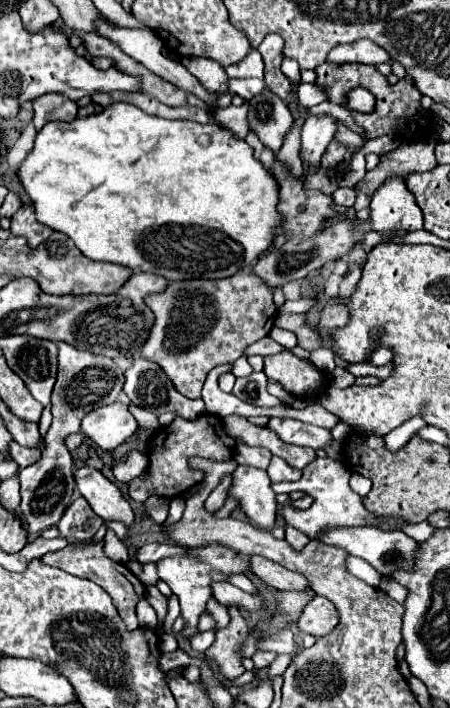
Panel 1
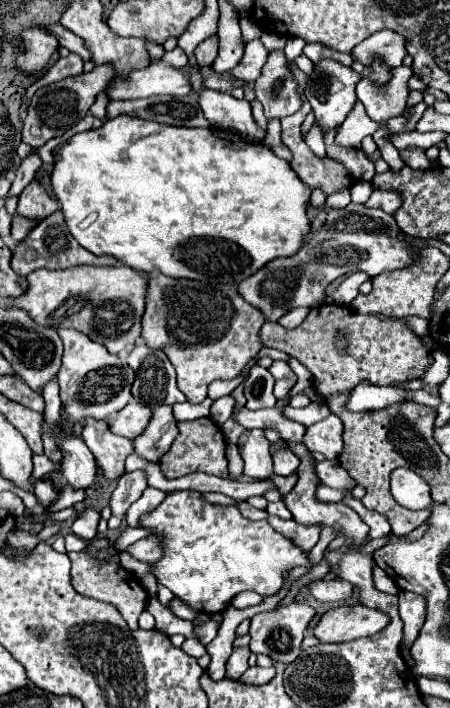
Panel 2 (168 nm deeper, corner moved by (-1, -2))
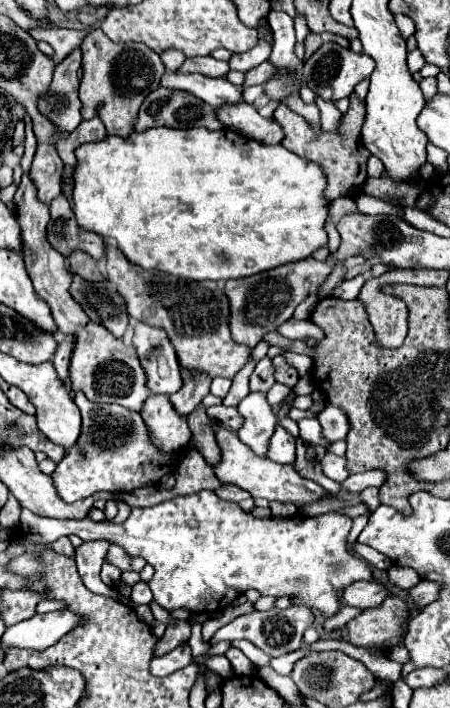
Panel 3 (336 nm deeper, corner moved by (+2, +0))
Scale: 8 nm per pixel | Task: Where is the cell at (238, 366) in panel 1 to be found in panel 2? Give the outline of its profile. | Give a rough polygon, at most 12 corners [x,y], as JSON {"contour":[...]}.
{"contour":[[242,375],[234,379],[218,379],[208,387],[210,399],[228,395],[244,383]]}

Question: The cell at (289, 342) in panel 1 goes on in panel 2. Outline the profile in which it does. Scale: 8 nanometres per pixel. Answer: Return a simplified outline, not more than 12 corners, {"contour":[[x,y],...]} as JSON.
{"contour":[[296,357],[288,359],[290,369],[298,375],[298,383],[290,395],[312,385],[312,375]]}

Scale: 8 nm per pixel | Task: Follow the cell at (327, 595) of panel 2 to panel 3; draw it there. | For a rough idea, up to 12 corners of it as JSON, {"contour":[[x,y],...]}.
{"contour":[[357,581],[345,589],[349,607],[379,607],[389,589],[377,581]]}

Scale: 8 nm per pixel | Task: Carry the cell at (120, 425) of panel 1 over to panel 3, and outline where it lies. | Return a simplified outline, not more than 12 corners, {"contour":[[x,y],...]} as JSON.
{"contour":[[151,395],[141,411],[153,443],[181,451],[187,415],[169,395]]}

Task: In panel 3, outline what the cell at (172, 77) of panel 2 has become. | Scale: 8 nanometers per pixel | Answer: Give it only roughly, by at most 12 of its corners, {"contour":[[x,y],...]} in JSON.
{"contour":[[167,71],[161,87],[189,91],[213,109],[243,101],[221,77]]}

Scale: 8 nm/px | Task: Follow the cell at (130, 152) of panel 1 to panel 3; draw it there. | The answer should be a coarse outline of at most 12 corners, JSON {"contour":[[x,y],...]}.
{"contour":[[237,131],[75,151],[77,223],[227,281],[327,245],[321,165]]}

